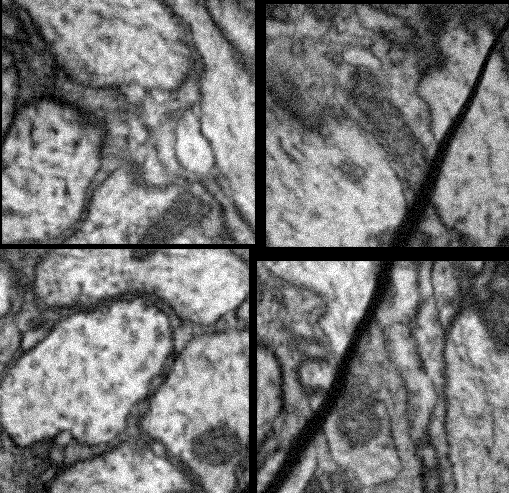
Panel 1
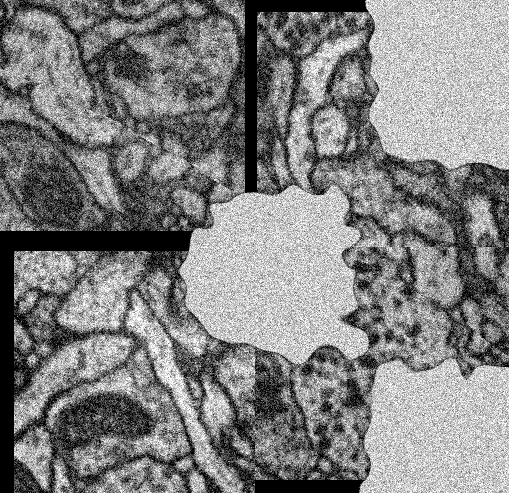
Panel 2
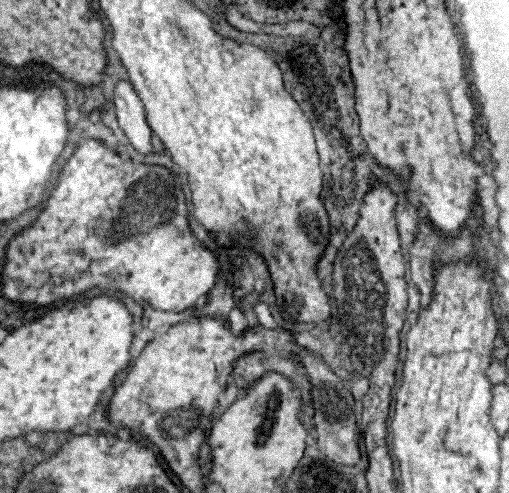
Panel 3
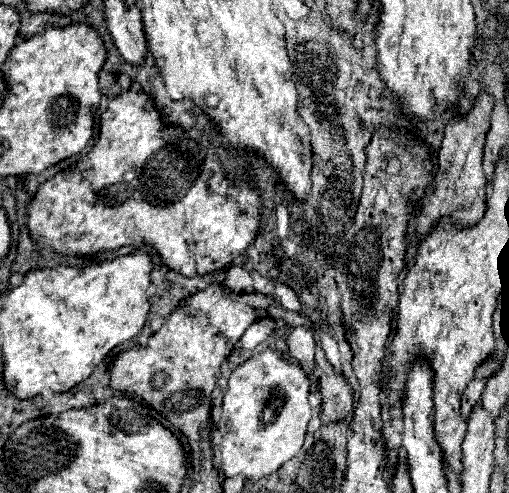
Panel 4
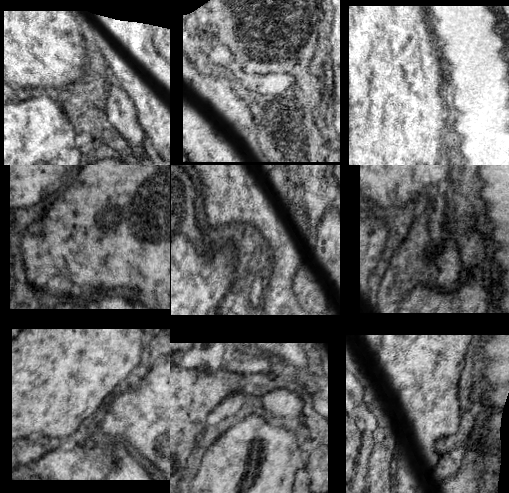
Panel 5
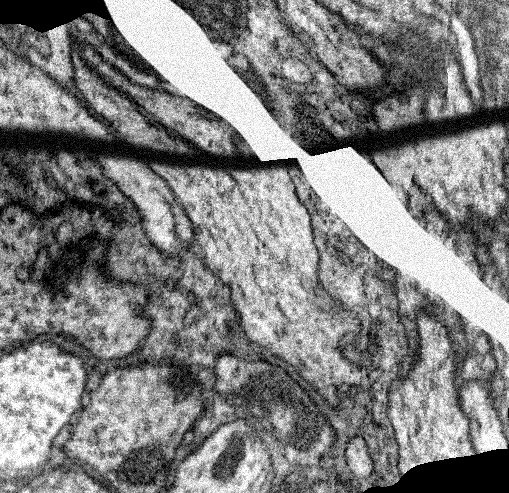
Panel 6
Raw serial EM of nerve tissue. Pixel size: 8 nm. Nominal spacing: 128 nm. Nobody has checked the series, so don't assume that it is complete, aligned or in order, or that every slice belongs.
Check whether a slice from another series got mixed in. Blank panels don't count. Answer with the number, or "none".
2

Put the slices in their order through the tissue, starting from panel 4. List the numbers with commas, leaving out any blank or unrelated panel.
4, 5, 3, 1, 6

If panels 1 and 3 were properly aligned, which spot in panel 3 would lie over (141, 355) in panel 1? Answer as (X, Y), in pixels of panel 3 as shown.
(93, 358)

